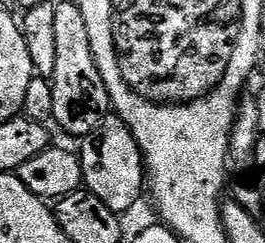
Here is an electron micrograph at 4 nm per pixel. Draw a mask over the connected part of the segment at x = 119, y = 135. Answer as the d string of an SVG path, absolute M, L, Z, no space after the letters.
M109 112L98 124L98 128L94 128L94 132L84 135L79 146L78 153L87 193L102 200L102 204L106 204L106 208L110 208L115 214L127 215L127 210L139 200L140 193L143 190L145 193L146 190L144 155L140 153L130 128L119 114Z

